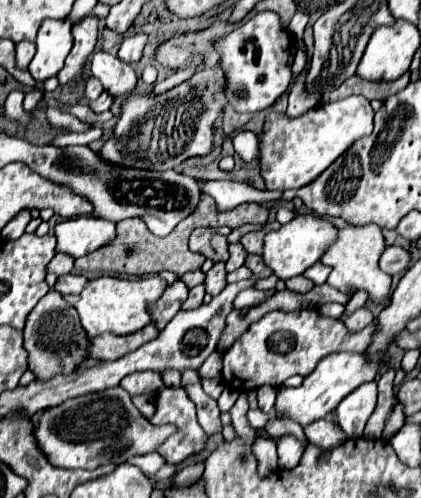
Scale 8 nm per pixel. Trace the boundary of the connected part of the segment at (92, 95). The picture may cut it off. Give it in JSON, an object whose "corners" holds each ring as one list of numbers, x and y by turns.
{"corners":[[90,78,90,80,86,82,86,86,84,86,84,92,86,92,86,100,88,100,88,102,96,100,96,98,102,94,102,84,100,84,100,80]]}

